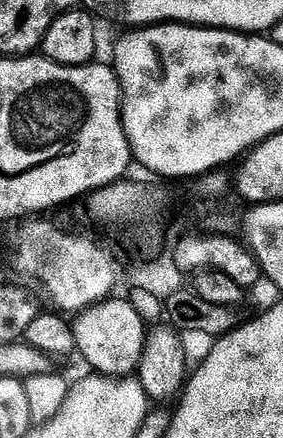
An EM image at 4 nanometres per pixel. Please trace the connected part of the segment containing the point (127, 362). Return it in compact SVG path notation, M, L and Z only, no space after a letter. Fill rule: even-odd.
M109 297L80 311L73 320L74 346L84 355L91 372L103 377L121 379L130 377L138 370L138 362L146 344L148 324L131 305L129 298Z

